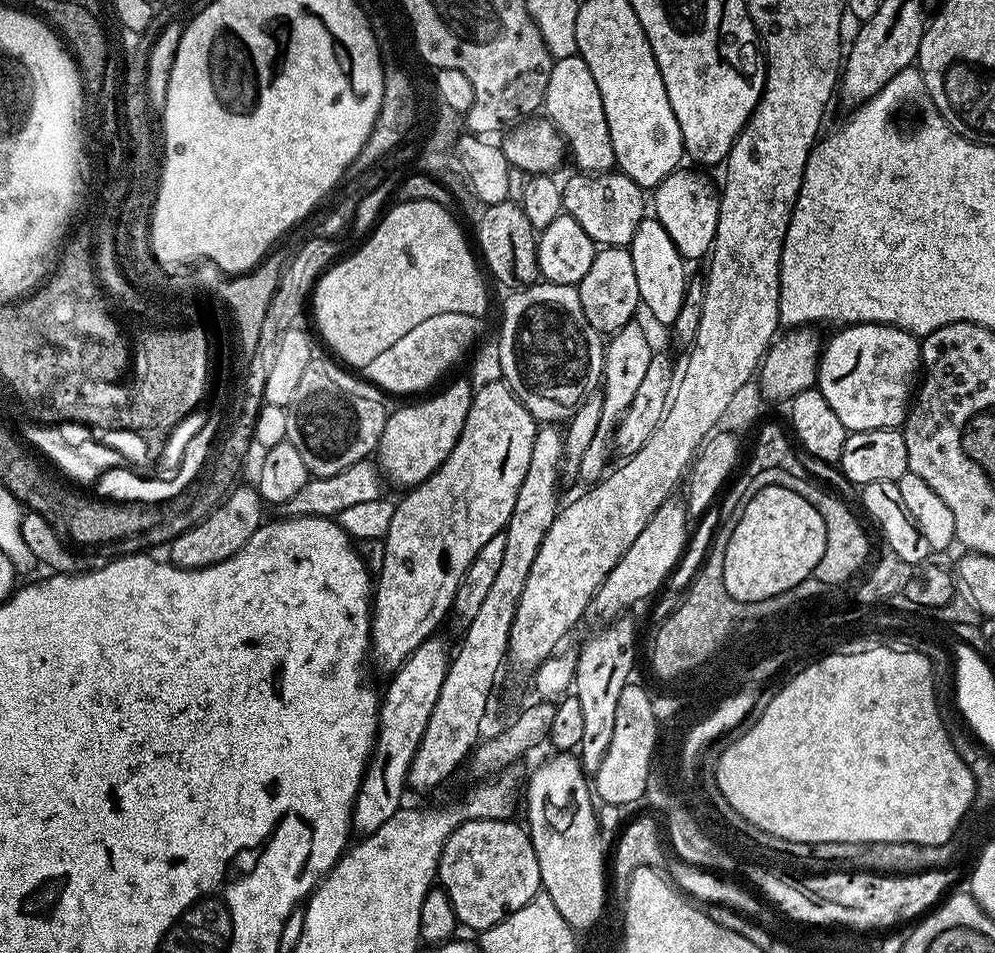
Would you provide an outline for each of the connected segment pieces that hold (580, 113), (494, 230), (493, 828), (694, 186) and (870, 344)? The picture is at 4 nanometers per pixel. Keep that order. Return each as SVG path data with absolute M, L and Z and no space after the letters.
M567 56L553 63L543 107L547 119L563 136L570 158L573 158L579 171L603 172L615 165L616 155L610 142L602 96L581 56Z
M503 200L497 204L489 204L484 209L482 218L475 221L476 240L479 255L485 269L492 271L492 276L508 290L523 290L541 279L538 270L537 229L530 226L530 218L526 218L519 203Z
M467 820L458 826L449 836L441 852L438 871L438 884L450 898L454 914L461 925L473 928L476 934L494 927L507 916L521 910L536 896L541 895L540 867L538 854L534 854L532 839L528 836L527 827L514 824L509 820Z
M679 168L663 179L654 190L654 216L663 226L685 261L692 262L711 251L720 217L719 187L705 171Z
M858 324L841 329L821 351L817 387L848 431L897 428L907 419L914 374L921 367L921 341L887 324Z

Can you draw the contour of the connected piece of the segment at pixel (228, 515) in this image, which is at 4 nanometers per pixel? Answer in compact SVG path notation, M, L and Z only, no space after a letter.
M237 486L224 497L224 500L200 523L192 528L183 529L172 540L168 548L167 559L178 568L205 568L214 566L242 550L246 542L253 536L265 519L265 505L255 487Z

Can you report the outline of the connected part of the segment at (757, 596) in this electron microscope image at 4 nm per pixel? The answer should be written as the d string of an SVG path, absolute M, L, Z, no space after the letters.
M771 484L751 498L724 555L726 590L738 602L762 602L798 586L815 573L826 547L826 522L810 502Z

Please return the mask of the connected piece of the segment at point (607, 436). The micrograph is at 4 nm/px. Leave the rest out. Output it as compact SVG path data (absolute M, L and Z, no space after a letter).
M639 322L622 326L622 330L615 332L611 339L607 341L604 350L604 379L602 381L602 395L604 397L604 401L602 402L602 422L598 422L598 434L594 434L594 439L590 441L586 455L582 458L582 462L580 463L579 479L581 481L585 480L585 485L595 486L599 484L609 471L610 463L608 464L608 452L610 456L610 449L614 444L616 427L619 426L620 419L626 414L630 402L634 402L634 394L638 394L638 386L642 382L642 377L646 375L646 370L650 366L653 355L654 347L652 348L652 344L648 341L648 336L644 333L644 328Z

